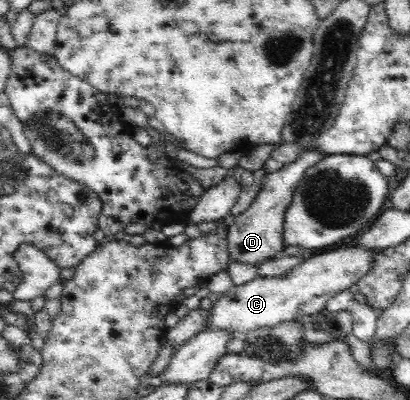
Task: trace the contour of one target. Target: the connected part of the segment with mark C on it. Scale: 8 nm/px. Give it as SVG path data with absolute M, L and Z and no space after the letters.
M339 245L335 248L319 251L302 264L298 264L289 274L282 277L262 278L241 286L234 286L227 294L220 295L215 304L211 304L212 314L204 330L226 330L241 336L258 328L274 328L278 324L299 321L310 315L320 313L336 294L348 291L360 278L369 274L378 249Z

